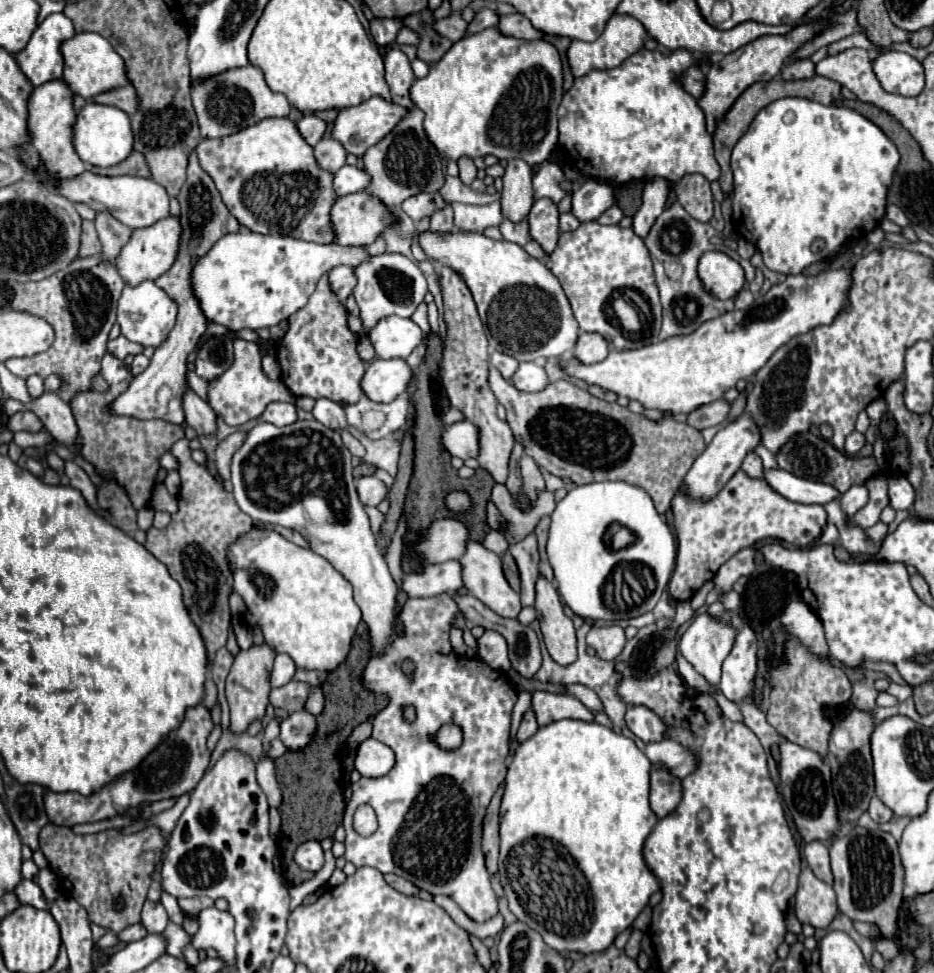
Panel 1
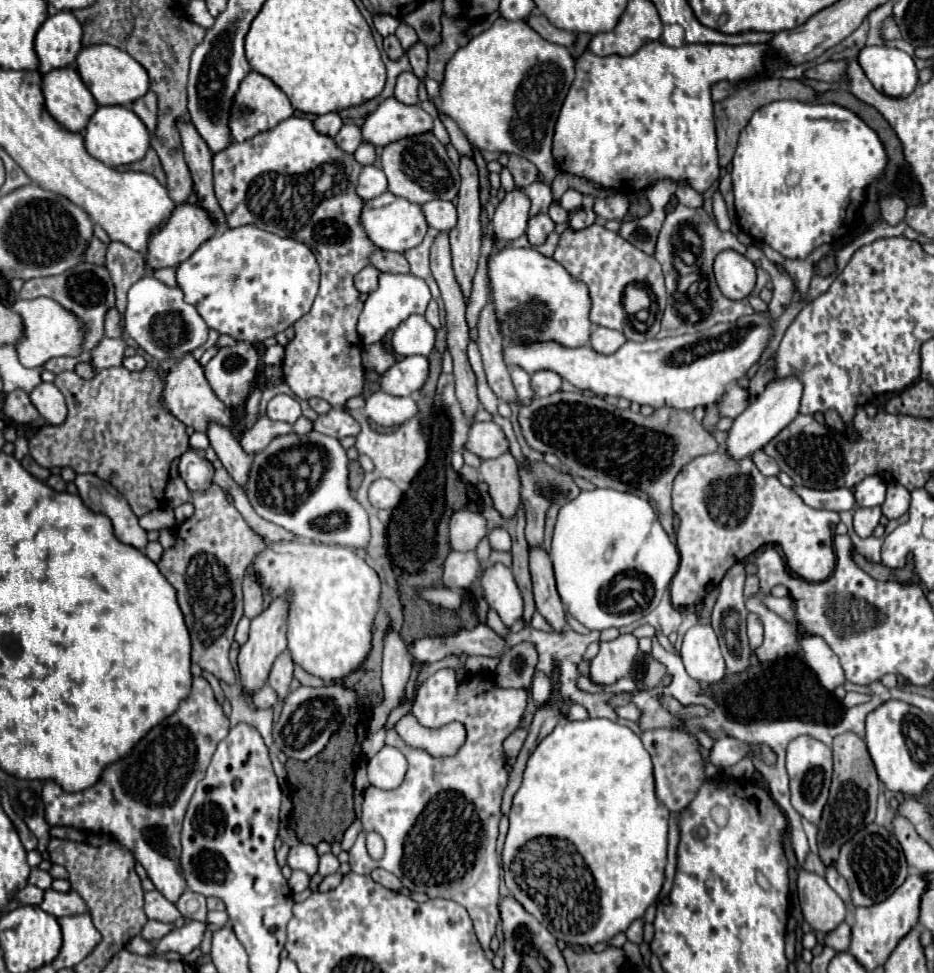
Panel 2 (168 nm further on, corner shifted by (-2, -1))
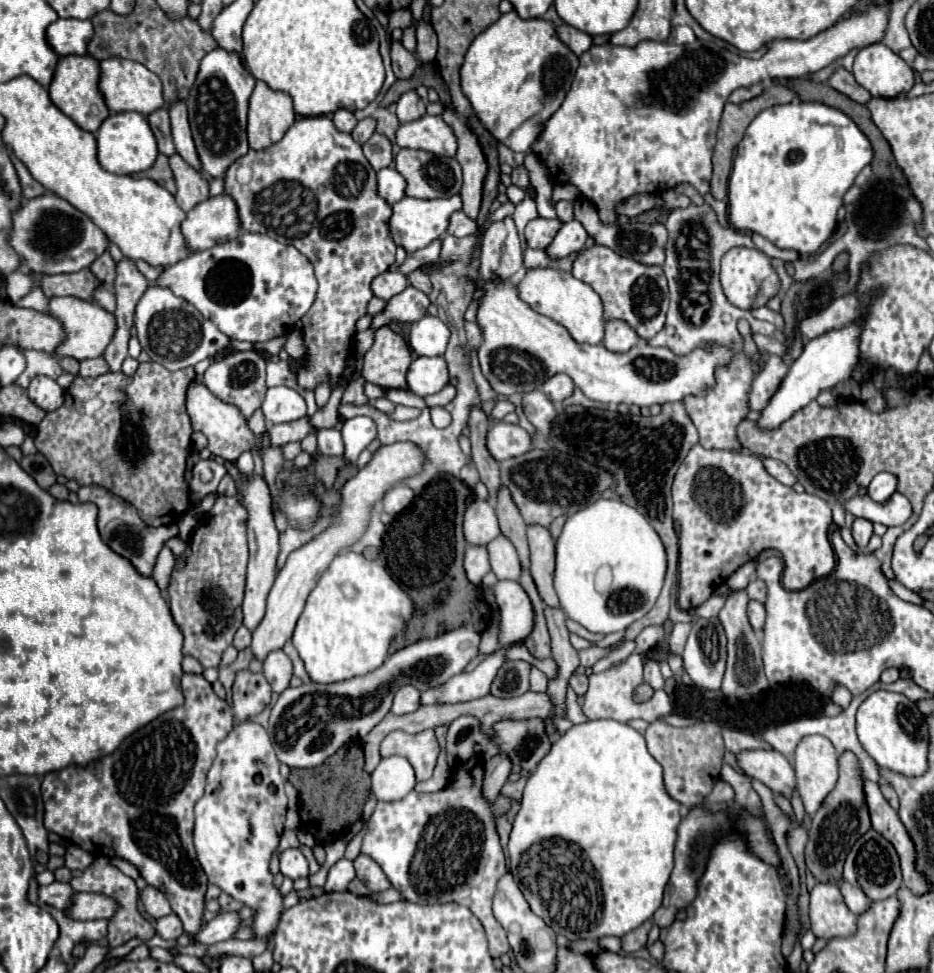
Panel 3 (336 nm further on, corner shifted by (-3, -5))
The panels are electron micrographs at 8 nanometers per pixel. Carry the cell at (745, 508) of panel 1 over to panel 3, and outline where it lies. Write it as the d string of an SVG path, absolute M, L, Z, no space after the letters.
M692 447L674 477L672 499L674 521L680 523L678 607L684 611L702 605L720 583L764 549L782 553L786 563L784 587L790 591L808 587L836 567L828 539L830 505L816 495L796 493L778 483L768 475L758 455Z

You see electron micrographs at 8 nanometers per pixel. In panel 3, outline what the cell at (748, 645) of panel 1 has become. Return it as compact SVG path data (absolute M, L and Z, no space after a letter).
M750 601L748 603L748 619L750 619L750 625L756 633L760 633L764 629L764 619L766 619L766 611L764 611L764 605L758 603L758 601Z

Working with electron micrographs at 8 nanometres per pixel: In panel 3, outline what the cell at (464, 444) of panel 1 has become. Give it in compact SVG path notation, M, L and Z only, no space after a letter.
M494 423L486 435L486 447L496 461L520 457L530 449L530 435L520 425Z

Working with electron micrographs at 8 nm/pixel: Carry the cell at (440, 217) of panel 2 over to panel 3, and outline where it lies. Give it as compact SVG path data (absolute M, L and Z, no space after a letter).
M456 211L456 213L452 213L452 217L450 217L450 221L448 221L446 233L448 233L448 235L454 235L454 237L474 235L474 233L476 233L476 221L468 219L462 211Z

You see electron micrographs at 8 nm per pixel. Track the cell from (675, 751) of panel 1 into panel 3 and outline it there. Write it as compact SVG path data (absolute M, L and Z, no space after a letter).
M744 749L736 753L736 765L748 777L762 781L774 793L790 795L796 789L794 769L776 749Z

